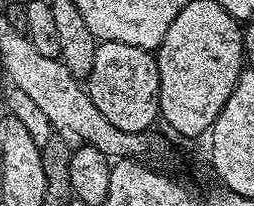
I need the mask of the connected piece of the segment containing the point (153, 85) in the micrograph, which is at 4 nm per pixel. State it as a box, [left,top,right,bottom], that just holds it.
[88,42,160,133]

